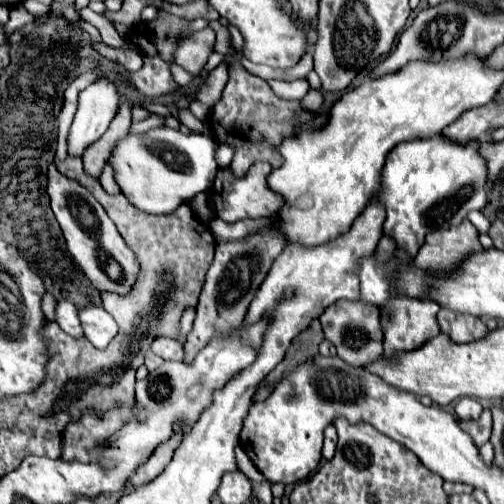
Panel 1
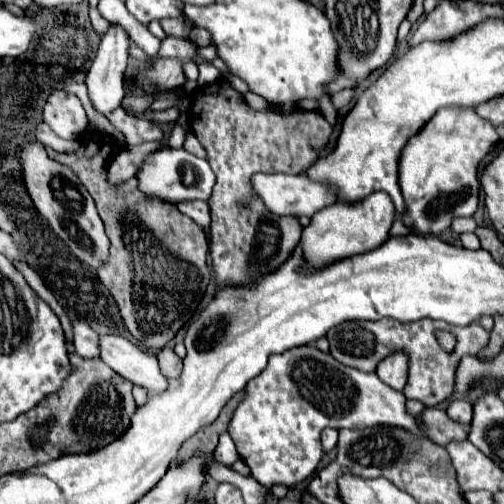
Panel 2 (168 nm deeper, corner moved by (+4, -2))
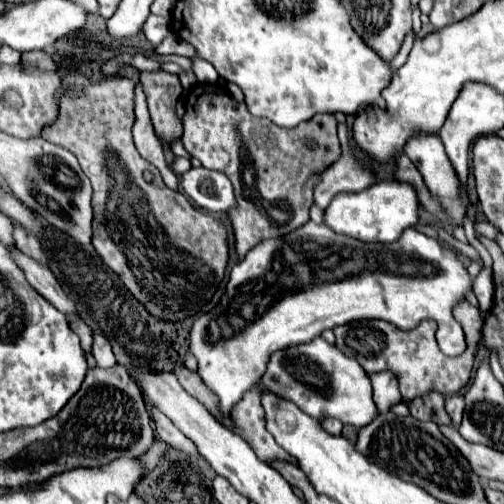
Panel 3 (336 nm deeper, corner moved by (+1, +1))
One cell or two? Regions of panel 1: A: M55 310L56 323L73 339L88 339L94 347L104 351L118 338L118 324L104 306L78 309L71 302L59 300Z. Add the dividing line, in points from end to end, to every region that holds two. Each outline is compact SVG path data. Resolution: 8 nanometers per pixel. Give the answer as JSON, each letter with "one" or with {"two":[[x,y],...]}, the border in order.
{"A":{"two":[[79,309],[78,317],[85,338]]}}

